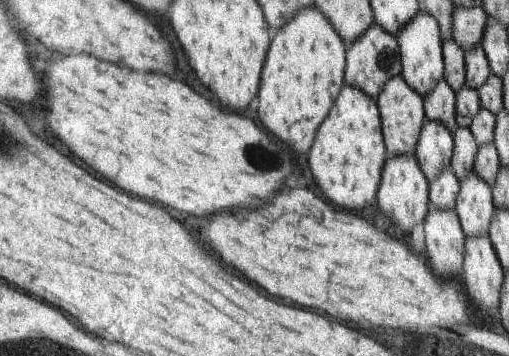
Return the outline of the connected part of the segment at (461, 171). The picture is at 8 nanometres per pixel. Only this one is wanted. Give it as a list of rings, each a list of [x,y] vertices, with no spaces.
[[[458,127],[452,130],[453,157],[449,161],[449,170],[456,176],[457,181],[464,179],[473,171],[473,161],[477,144],[468,127]]]

